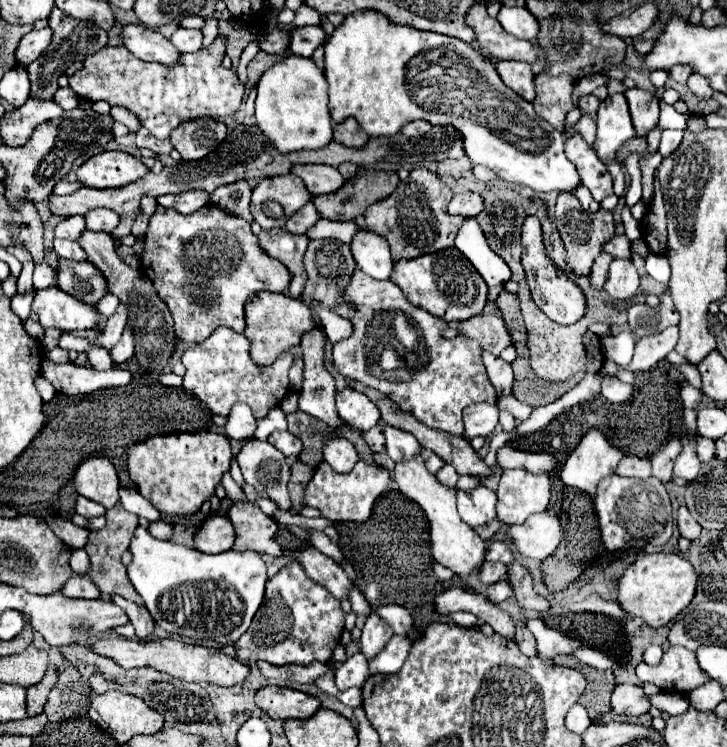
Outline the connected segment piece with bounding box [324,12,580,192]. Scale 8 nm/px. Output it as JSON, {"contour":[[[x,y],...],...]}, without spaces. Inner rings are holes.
{"contour":[[[356,12],[356,16],[346,16],[344,22],[340,26],[336,26],[336,30],[328,38],[324,50],[326,50],[324,74],[326,74],[328,86],[330,86],[330,90],[328,90],[330,92],[330,104],[328,106],[330,106],[330,116],[332,116],[334,122],[342,122],[348,116],[352,116],[352,118],[358,120],[358,124],[364,128],[364,132],[368,136],[394,136],[412,120],[426,120],[432,126],[452,126],[460,134],[462,144],[464,144],[464,152],[470,158],[470,162],[488,166],[502,180],[520,182],[520,184],[524,184],[524,186],[528,186],[528,188],[532,188],[536,192],[552,192],[552,190],[570,192],[574,186],[580,184],[580,178],[578,178],[578,172],[576,172],[574,164],[570,164],[570,160],[564,154],[564,134],[558,132],[556,128],[552,128],[546,120],[540,120],[540,116],[536,116],[536,112],[534,112],[534,108],[532,108],[532,104],[528,100],[524,100],[522,96],[512,92],[508,86],[504,86],[504,82],[500,80],[496,68],[492,68],[492,64],[488,64],[488,58],[480,50],[476,50],[472,44],[456,40],[456,38],[450,38],[450,36],[440,36],[436,32],[424,32],[424,30],[408,28],[404,24],[392,24],[392,20],[388,20],[386,16],[380,16],[380,12]]]}

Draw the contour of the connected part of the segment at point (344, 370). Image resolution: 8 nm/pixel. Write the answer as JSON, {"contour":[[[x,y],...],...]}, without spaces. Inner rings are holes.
{"contour":[[[356,268],[348,288],[340,292],[346,304],[356,304],[356,312],[350,318],[354,328],[352,336],[340,340],[332,346],[332,364],[340,376],[346,380],[356,380],[366,386],[372,386],[394,400],[404,412],[416,416],[422,424],[434,430],[444,430],[448,434],[460,434],[462,410],[464,406],[476,402],[496,404],[496,390],[490,386],[486,368],[480,358],[480,350],[500,354],[512,344],[510,334],[500,320],[500,314],[478,314],[460,324],[464,336],[446,340],[442,332],[448,328],[444,320],[424,312],[422,308],[412,306],[404,300],[404,294],[390,280],[372,280],[368,274]],[[402,310],[418,334],[418,348],[410,356],[400,354],[398,342],[394,342],[394,314]],[[440,340],[446,340],[448,348],[438,348]]]}

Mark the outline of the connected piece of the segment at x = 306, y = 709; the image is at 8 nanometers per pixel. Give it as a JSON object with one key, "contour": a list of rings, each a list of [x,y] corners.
{"contour":[[[284,686],[260,688],[256,692],[254,702],[270,718],[280,718],[280,720],[310,718],[320,708],[318,698],[292,688],[284,688]]]}

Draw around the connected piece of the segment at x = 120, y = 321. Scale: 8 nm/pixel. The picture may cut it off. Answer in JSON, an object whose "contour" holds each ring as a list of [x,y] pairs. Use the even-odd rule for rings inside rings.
{"contour":[[[120,304],[118,310],[114,312],[114,316],[106,322],[106,328],[104,328],[102,336],[100,338],[84,338],[84,344],[90,346],[90,342],[94,342],[94,344],[100,344],[100,346],[106,346],[106,348],[116,346],[120,342],[120,338],[122,338],[126,320],[128,320],[128,306]]]}

